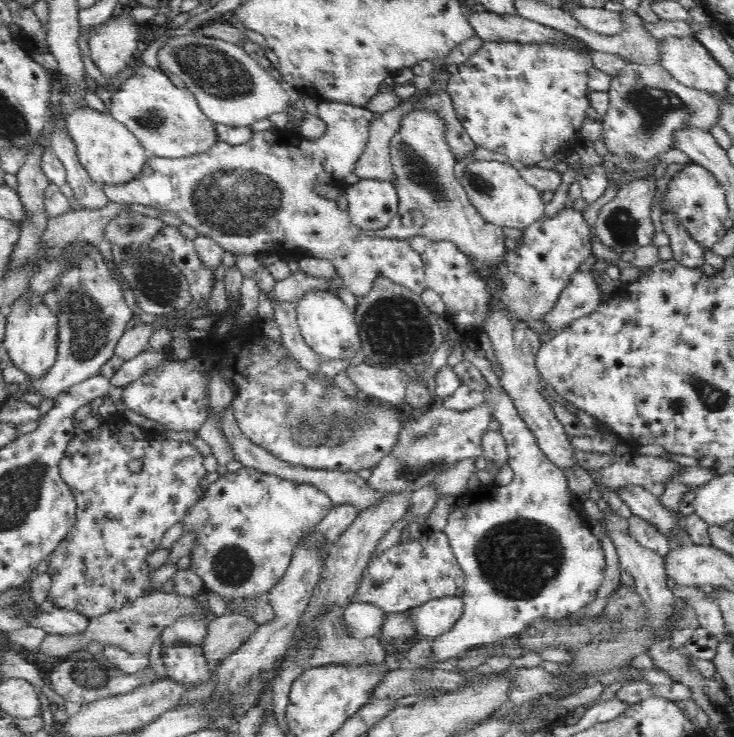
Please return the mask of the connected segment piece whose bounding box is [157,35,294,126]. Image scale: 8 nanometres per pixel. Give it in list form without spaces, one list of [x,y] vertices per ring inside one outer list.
[[[171,36],[157,52],[164,68],[178,75],[197,96],[201,109],[212,120],[232,126],[248,126],[272,112],[291,114],[292,100],[274,77],[256,63],[242,46],[206,36]]]

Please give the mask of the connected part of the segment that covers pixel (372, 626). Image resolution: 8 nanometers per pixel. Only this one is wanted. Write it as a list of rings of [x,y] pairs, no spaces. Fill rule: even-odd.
[[[352,601],[343,612],[350,635],[360,639],[378,636],[386,618],[383,608],[373,602]]]

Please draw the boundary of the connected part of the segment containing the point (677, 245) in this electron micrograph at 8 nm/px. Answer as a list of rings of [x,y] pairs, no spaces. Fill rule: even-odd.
[[[665,208],[659,222],[662,230],[668,235],[673,258],[688,268],[701,269],[705,264],[706,249],[692,238],[673,208]]]

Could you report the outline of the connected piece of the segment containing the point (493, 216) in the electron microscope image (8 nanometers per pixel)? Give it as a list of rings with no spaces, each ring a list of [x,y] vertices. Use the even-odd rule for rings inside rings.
[[[476,160],[466,166],[459,182],[485,220],[498,226],[524,228],[544,216],[541,191],[528,184],[514,166],[498,160]]]

